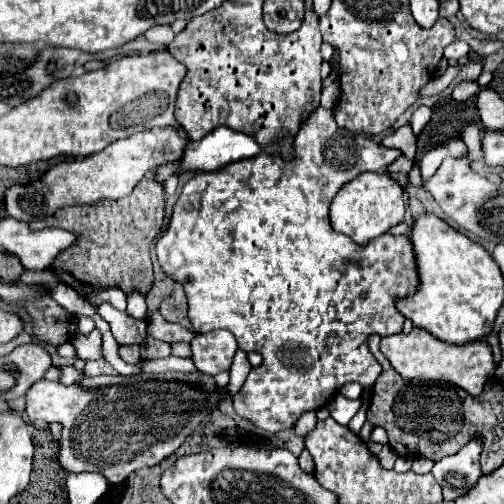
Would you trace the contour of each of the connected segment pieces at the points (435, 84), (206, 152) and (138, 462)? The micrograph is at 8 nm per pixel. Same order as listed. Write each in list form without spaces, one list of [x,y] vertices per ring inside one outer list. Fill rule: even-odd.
[[[459,65],[449,66],[443,75],[433,78],[429,84],[425,84],[425,86],[419,90],[419,96],[425,98],[425,96],[433,96],[433,94],[443,92],[456,78],[462,68],[463,66]]]
[[[219,126],[215,128],[215,132],[209,132],[203,140],[199,142],[189,142],[185,146],[185,154],[181,160],[175,160],[171,164],[161,164],[155,172],[155,178],[163,184],[167,178],[175,176],[175,174],[185,174],[185,172],[213,172],[213,170],[219,170],[231,162],[237,162],[237,160],[243,160],[243,158],[253,158],[261,152],[259,144],[255,142],[255,138],[251,138],[249,134],[243,134],[243,132],[237,132],[233,128],[227,128],[227,126]]]
[[[39,380],[31,386],[25,400],[25,412],[29,418],[63,422],[59,464],[65,472],[101,470],[111,484],[121,484],[133,470],[157,466],[169,458],[199,424],[199,418],[221,400],[221,390],[209,394],[191,384],[159,380],[83,390],[77,384],[63,386],[59,382]]]

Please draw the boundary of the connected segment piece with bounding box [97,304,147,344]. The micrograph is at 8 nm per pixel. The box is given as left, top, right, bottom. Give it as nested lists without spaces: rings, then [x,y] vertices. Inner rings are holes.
[[[111,304],[97,308],[99,316],[111,326],[111,332],[119,344],[141,344],[147,338],[147,322],[127,316],[127,312],[115,310]]]

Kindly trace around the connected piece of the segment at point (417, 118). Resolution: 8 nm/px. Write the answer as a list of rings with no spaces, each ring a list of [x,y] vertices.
[[[419,106],[419,108],[415,110],[413,118],[411,118],[411,128],[413,128],[413,132],[419,134],[419,132],[427,126],[429,118],[431,118],[431,108],[429,108],[429,106]]]

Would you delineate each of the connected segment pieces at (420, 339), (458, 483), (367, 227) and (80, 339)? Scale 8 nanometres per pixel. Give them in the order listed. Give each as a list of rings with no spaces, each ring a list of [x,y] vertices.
[[[413,328],[411,334],[393,334],[383,336],[379,350],[385,354],[385,358],[391,362],[391,366],[409,382],[413,380],[443,380],[449,384],[455,384],[469,392],[471,396],[479,396],[485,382],[495,372],[495,362],[491,348],[485,340],[471,342],[465,346],[453,346],[447,342],[437,340],[435,336],[427,334],[421,328]]]
[[[471,440],[457,454],[445,456],[443,460],[435,462],[431,472],[439,486],[443,488],[445,500],[455,500],[467,494],[477,484],[479,476],[483,474],[479,466],[479,454],[481,454],[479,440]]]
[[[363,172],[349,184],[345,184],[331,202],[331,226],[335,232],[347,234],[355,244],[365,246],[371,238],[389,232],[403,222],[405,216],[405,190],[387,174]]]
[[[95,328],[89,334],[79,334],[71,338],[71,344],[77,350],[77,356],[83,360],[99,360],[101,358],[101,332]]]

